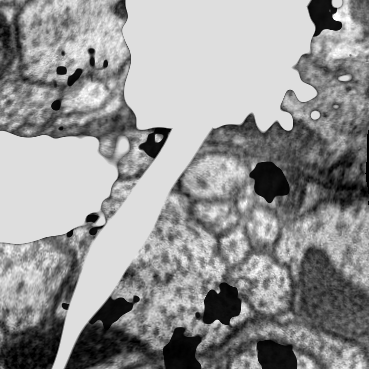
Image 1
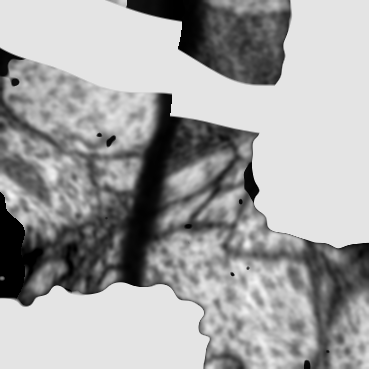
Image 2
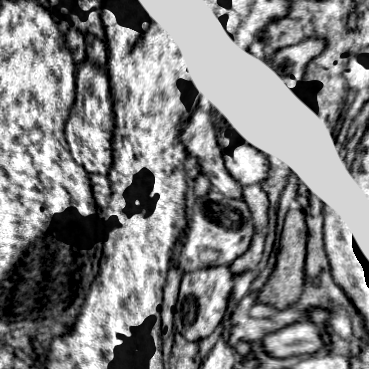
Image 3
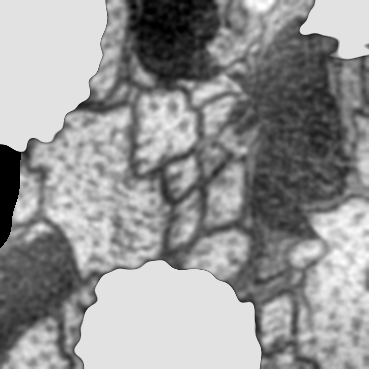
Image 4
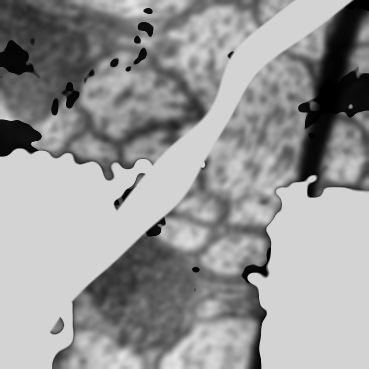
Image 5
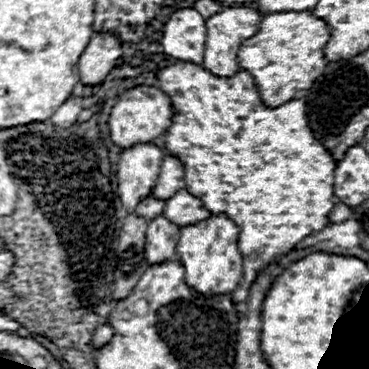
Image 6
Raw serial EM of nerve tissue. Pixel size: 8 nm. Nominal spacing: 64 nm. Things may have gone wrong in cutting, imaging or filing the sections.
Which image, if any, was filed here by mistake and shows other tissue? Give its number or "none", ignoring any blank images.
3

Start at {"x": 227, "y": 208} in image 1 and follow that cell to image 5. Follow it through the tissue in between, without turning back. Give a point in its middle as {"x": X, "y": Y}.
{"x": 199, "y": 207}

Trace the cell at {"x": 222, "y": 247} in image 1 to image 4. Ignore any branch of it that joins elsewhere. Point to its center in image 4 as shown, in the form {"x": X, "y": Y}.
{"x": 181, "y": 178}

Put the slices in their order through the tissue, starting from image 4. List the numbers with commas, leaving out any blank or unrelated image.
4, 2, 5, 6, 1

